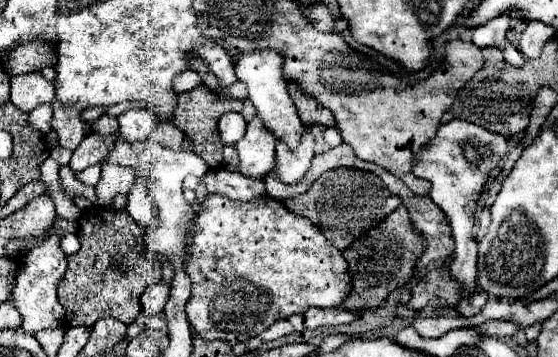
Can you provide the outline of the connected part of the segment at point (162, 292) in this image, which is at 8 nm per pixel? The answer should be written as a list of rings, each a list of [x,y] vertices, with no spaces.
[[[156,283],[156,285],[148,287],[148,289],[144,291],[144,295],[140,297],[142,311],[144,311],[148,317],[162,315],[164,303],[166,303],[166,297],[168,297],[168,291],[170,291],[170,287],[168,287],[166,283]]]

